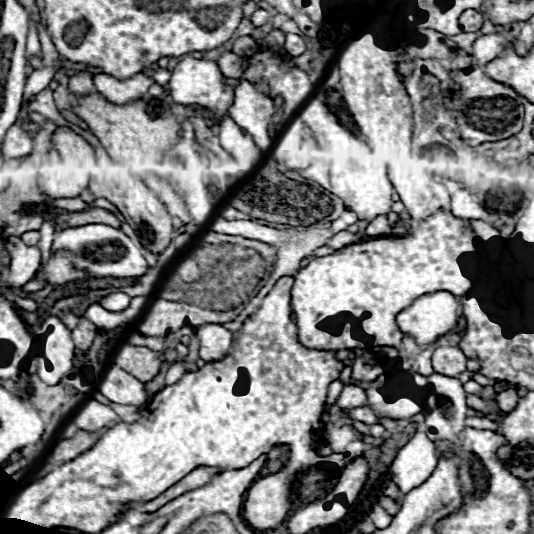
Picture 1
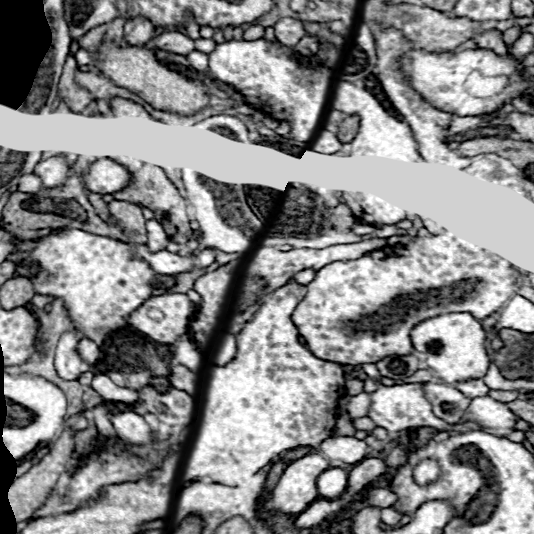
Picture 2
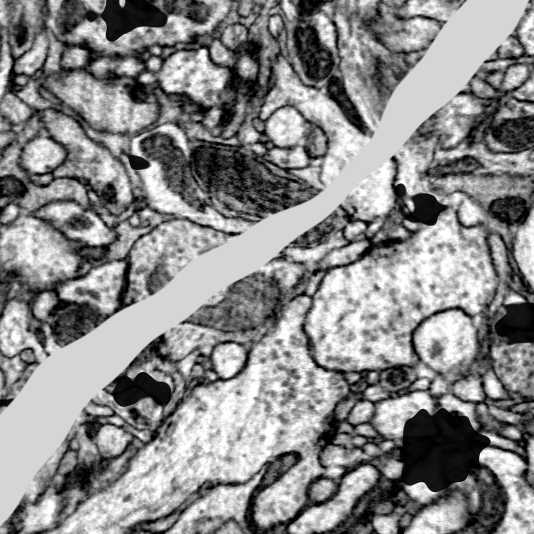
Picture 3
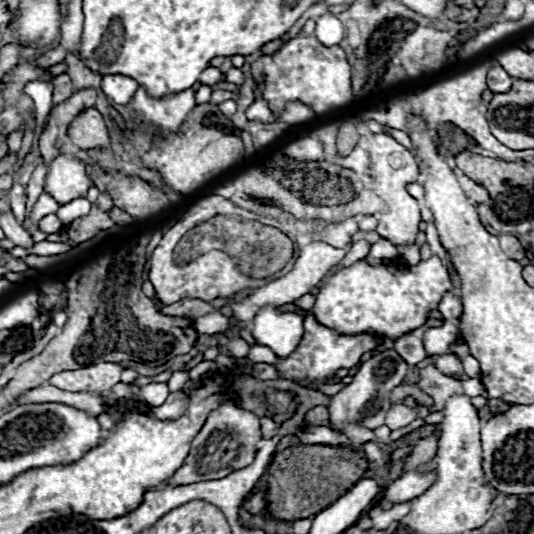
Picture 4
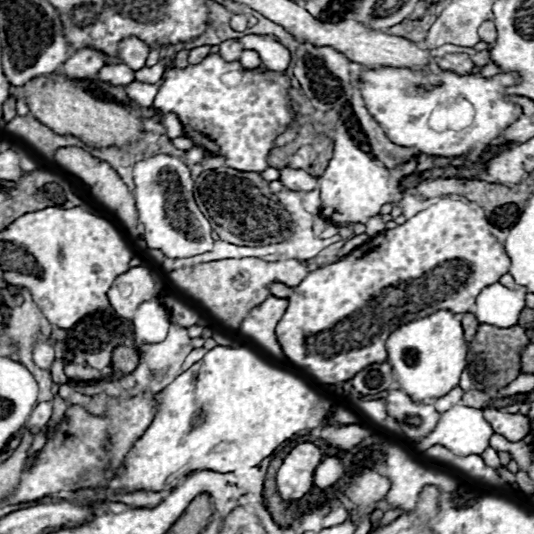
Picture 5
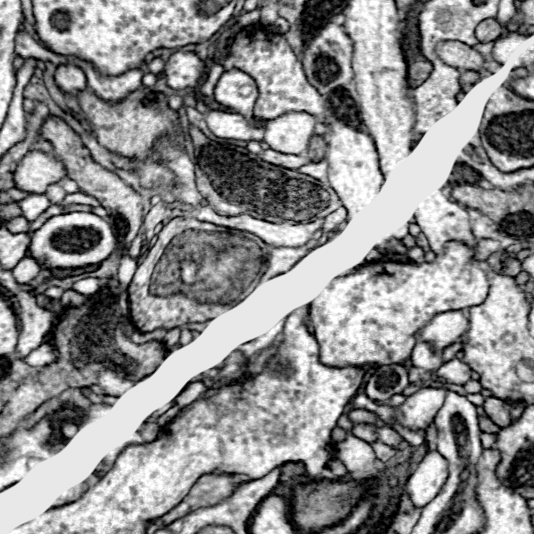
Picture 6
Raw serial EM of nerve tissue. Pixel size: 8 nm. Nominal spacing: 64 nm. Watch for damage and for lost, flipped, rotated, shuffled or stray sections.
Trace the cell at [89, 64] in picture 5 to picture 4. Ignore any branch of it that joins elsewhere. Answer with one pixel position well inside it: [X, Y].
[118, 89]

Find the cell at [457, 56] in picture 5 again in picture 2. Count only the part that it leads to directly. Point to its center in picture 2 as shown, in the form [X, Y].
[487, 40]

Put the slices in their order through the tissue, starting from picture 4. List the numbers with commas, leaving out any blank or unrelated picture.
4, 6, 1, 3, 2, 5

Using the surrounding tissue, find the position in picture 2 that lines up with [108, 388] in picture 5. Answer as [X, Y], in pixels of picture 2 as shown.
[141, 409]

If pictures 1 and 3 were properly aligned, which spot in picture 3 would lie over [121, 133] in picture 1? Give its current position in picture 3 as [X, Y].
[106, 114]

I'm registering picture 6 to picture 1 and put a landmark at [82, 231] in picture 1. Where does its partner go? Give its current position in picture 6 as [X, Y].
[64, 222]

